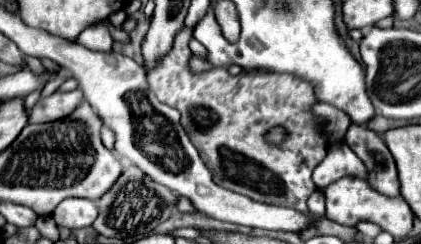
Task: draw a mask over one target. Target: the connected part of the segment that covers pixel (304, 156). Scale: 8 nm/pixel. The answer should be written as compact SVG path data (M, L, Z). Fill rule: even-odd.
M183 28L177 34L171 52L163 58L161 66L147 74L151 92L163 104L179 108L183 128L191 136L191 142L195 144L197 150L207 150L207 168L213 172L215 184L227 190L233 190L237 194L243 194L255 202L263 202L271 206L285 206L285 208L293 208L303 214L309 214L307 198L315 192L315 184L311 182L311 172L327 154L327 146L323 144L319 126L315 118L309 114L309 108L315 102L313 86L293 74L241 72L237 76L231 76L227 68L215 68L215 70L209 70L207 74L193 76L187 66L187 58L191 56L187 42L191 40L191 36L193 36L193 30ZM271 126L283 126L287 130L287 140L283 144L273 146L263 138Z

